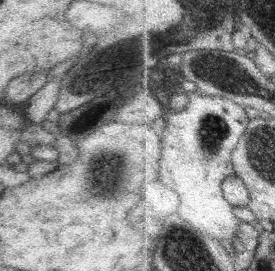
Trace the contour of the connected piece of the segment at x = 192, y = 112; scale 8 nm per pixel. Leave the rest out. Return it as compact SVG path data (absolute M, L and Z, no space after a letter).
M186 92L189 106L185 110L166 111L161 125L162 154L165 168L161 182L181 194L179 216L203 234L230 244L237 237L242 220L237 218L236 207L225 198L223 181L235 172L234 153L251 122L252 112L222 96Z

